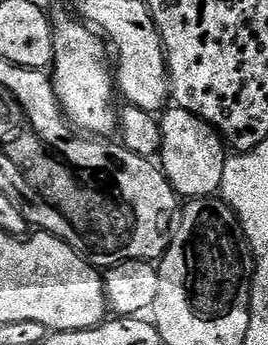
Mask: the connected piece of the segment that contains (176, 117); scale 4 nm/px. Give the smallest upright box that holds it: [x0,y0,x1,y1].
[159,105,227,199]

